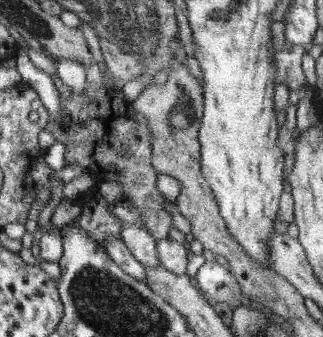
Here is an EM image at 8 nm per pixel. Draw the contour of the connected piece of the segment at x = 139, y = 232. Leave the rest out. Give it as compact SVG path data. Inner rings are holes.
M122 221L122 241L131 251L135 259L144 268L160 268L160 259L156 252L157 240L150 235L149 231L139 225Z

